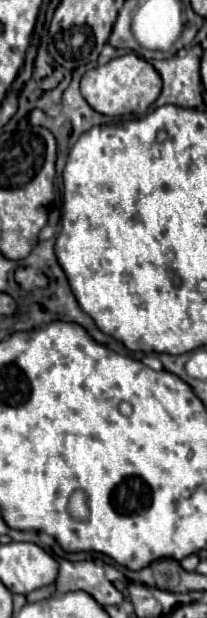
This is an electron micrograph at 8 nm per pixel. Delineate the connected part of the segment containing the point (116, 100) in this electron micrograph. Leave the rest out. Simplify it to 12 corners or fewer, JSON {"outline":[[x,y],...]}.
{"outline":[[135,53],[81,79],[103,115],[143,115],[163,83]]}

